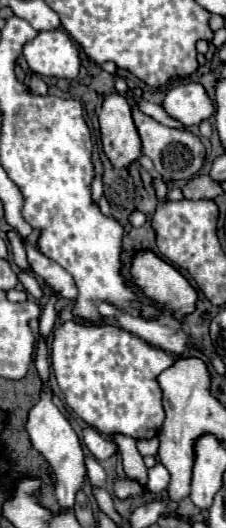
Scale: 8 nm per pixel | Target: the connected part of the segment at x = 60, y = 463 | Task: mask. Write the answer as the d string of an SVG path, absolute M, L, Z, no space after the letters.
M43 382L41 386L41 394L39 394L39 402L31 408L29 412L29 420L27 420L27 432L31 436L31 442L33 442L33 448L37 452L43 454L43 458L51 464L55 476L57 476L57 486L55 486L55 496L57 496L57 502L61 506L61 512L73 508L73 502L75 502L75 492L81 490L83 486L83 480L85 480L85 454L83 454L83 448L79 444L79 438L75 434L75 430L71 428L69 420L57 410L57 406L51 402L51 386L49 382Z

